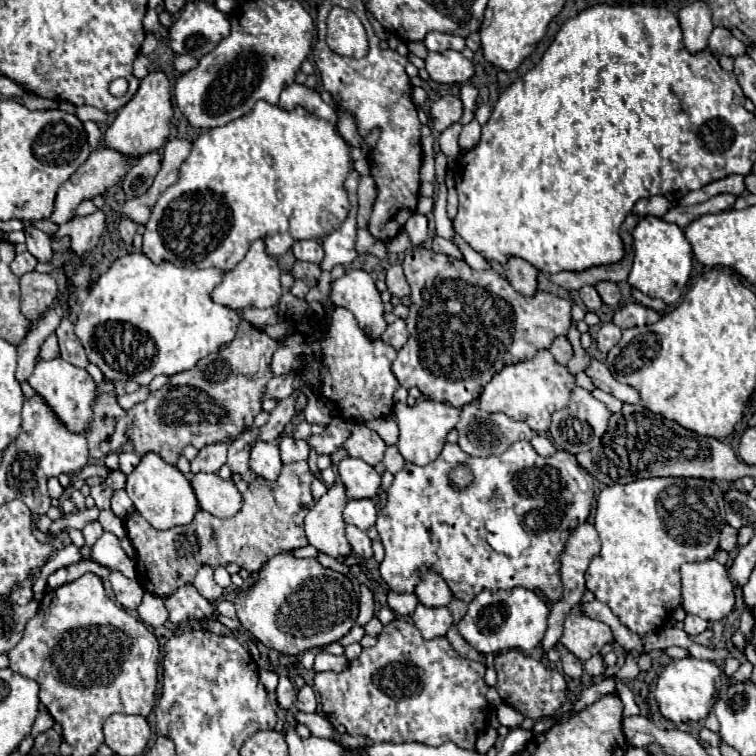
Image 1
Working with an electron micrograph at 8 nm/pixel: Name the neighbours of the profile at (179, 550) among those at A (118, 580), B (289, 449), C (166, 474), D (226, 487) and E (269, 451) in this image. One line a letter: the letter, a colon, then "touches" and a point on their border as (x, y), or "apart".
A: touches (140, 584)
B: touches (295, 462)
C: touches (164, 529)
D: touches (227, 517)
E: touches (266, 478)

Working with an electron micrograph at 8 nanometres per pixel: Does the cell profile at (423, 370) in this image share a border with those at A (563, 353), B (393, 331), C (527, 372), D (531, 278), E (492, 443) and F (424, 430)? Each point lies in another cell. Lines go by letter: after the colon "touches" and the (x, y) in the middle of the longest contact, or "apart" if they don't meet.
A: touches (555, 339)
B: touches (406, 342)
C: touches (505, 366)
D: touches (517, 291)
E: touches (467, 404)
F: touches (440, 402)

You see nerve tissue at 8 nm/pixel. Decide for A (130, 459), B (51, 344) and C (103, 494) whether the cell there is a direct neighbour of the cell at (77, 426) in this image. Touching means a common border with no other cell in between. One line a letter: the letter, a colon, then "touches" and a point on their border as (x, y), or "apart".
A: apart
B: touches (49, 359)
C: apart

